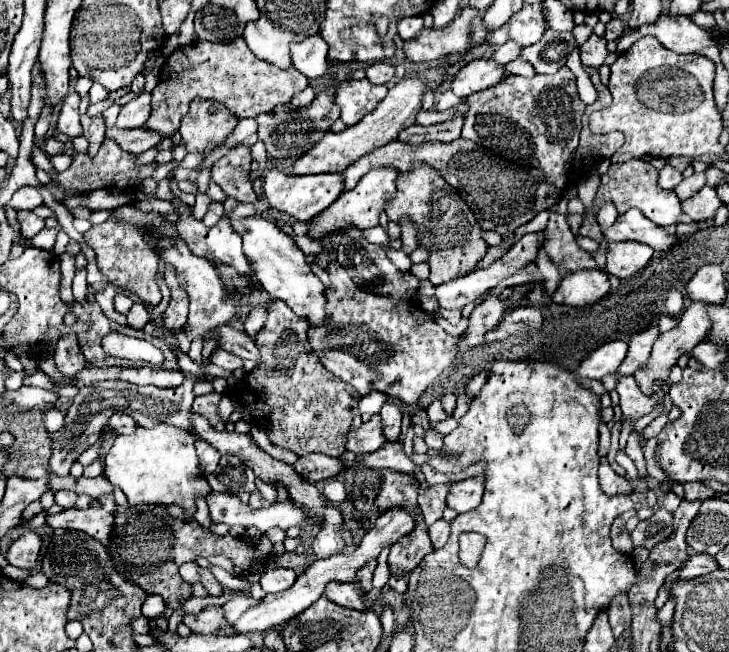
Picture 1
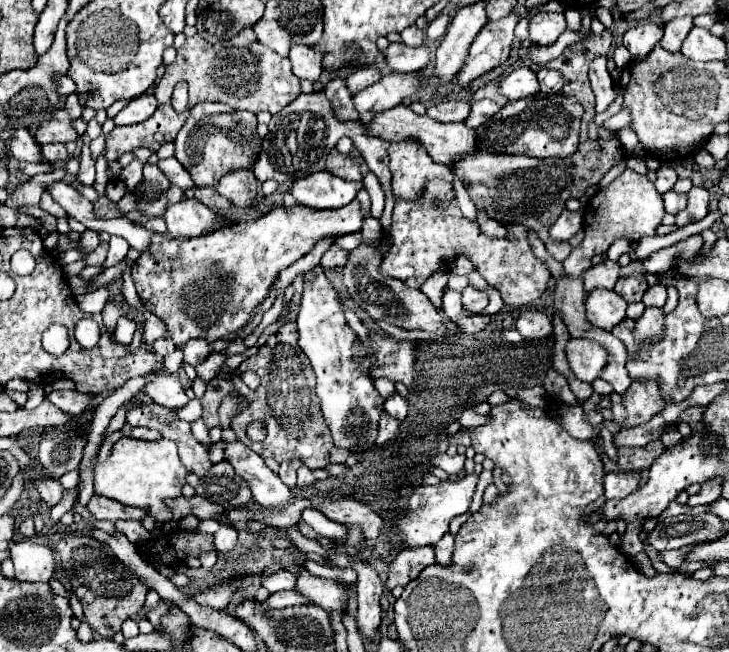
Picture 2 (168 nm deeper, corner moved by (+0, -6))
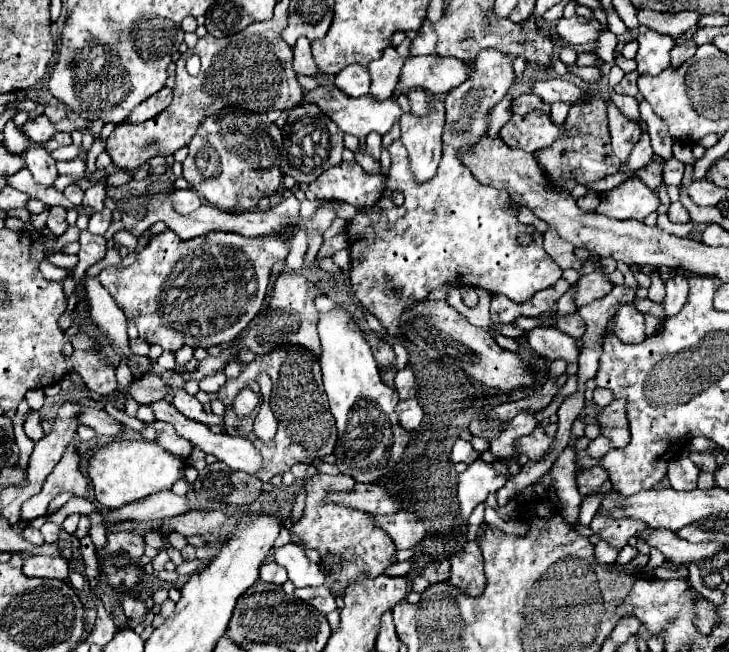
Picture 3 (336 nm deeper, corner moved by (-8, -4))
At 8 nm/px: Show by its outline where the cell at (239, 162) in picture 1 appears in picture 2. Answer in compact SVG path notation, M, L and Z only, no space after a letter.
M239 169L239 171L229 171L219 179L215 185L215 191L229 199L235 207L251 207L255 197L257 197L257 181L253 171Z

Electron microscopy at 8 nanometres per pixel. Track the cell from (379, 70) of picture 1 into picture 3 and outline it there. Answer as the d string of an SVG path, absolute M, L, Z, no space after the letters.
M349 65L345 67L337 77L335 77L335 85L351 97L363 97L369 93L369 73L363 65Z

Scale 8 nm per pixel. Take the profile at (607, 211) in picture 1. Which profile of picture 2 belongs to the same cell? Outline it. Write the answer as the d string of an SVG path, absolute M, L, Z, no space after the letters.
M617 239L613 242L613 244L609 247L606 252L606 255L612 261L615 261L615 256L622 256L624 253L629 254L632 260L636 260L637 257L635 255L635 249L630 244L629 241L625 239Z

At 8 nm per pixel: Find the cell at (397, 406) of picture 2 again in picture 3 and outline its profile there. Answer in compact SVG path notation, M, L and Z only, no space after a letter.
M407 365L401 371L397 371L397 375L395 375L395 389L397 389L401 401L415 397L415 373L413 373L411 365Z

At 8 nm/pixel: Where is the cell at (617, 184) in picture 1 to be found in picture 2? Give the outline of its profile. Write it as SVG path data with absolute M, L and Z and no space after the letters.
M625 169L617 179L613 179L607 187L599 189L585 203L585 209L583 209L585 239L563 261L565 273L579 277L583 271L591 267L591 257L605 253L615 239L639 241L645 235L655 235L655 229L661 225L663 215L665 215L663 199L657 193L655 185L645 175L639 175L633 169Z

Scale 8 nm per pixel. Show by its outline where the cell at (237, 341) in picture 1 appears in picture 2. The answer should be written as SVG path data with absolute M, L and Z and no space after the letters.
M193 339L193 341L187 341L185 343L185 363L197 367L199 363L203 363L203 359L207 359L209 355L209 341L205 339Z

